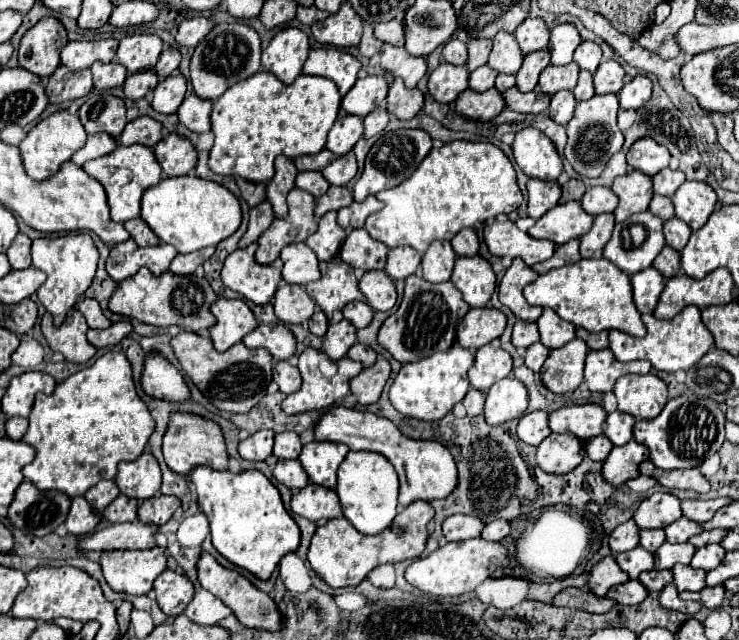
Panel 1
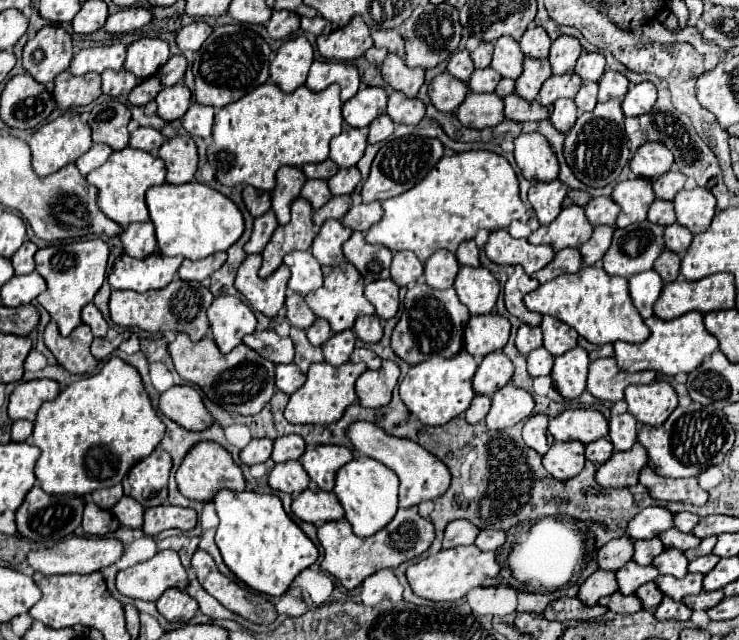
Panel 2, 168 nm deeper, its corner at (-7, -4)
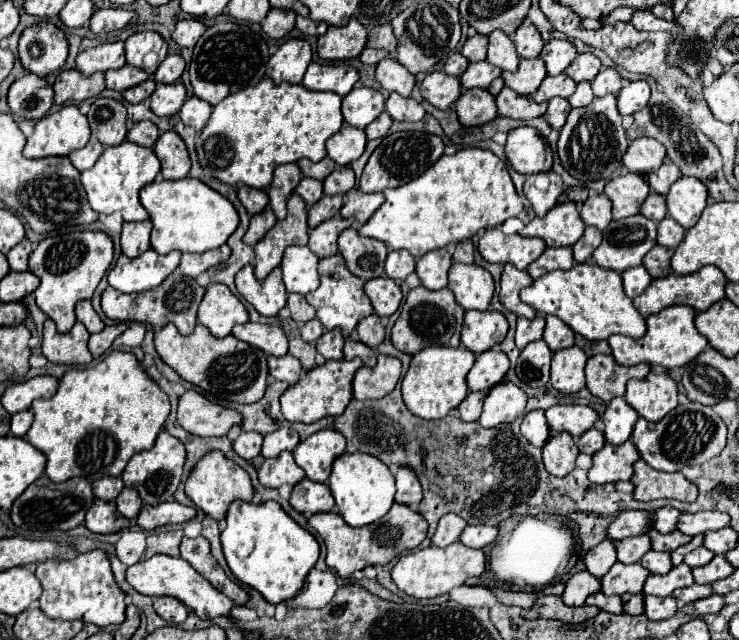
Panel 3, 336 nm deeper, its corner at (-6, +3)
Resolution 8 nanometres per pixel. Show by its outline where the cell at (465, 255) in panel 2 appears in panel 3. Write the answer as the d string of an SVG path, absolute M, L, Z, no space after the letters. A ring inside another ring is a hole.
M463 240L457 244L455 252L453 252L453 260L461 262L461 264L473 264L473 244L471 240Z

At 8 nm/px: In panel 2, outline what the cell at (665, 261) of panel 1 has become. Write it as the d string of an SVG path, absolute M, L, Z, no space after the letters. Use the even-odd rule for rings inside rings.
M670 249L662 251L662 255L658 257L658 263L654 263L654 269L664 283L676 281L680 277L680 255Z

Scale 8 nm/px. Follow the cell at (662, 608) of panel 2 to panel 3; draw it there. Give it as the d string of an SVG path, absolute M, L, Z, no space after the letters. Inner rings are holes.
M643 596L645 616L649 620L665 620L677 612L677 600L673 596L659 598L659 596Z

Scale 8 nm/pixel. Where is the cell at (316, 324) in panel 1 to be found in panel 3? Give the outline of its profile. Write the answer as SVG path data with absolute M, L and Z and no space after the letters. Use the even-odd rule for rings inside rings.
M309 320L309 322L305 322L303 328L301 328L301 338L303 338L305 342L311 342L311 344L313 344L321 334L323 334L323 326L321 326L319 320Z

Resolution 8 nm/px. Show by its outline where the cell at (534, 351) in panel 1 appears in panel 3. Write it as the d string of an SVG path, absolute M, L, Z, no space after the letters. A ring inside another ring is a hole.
M543 340L527 344L527 348L521 350L517 366L515 366L517 378L531 388L545 388L549 382L551 356L553 352Z

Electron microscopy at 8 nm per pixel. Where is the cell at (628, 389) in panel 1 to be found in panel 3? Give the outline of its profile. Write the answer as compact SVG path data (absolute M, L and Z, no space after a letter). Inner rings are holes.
M649 372L641 380L627 382L625 402L631 404L645 420L659 422L669 410L677 406L677 384L667 372Z

